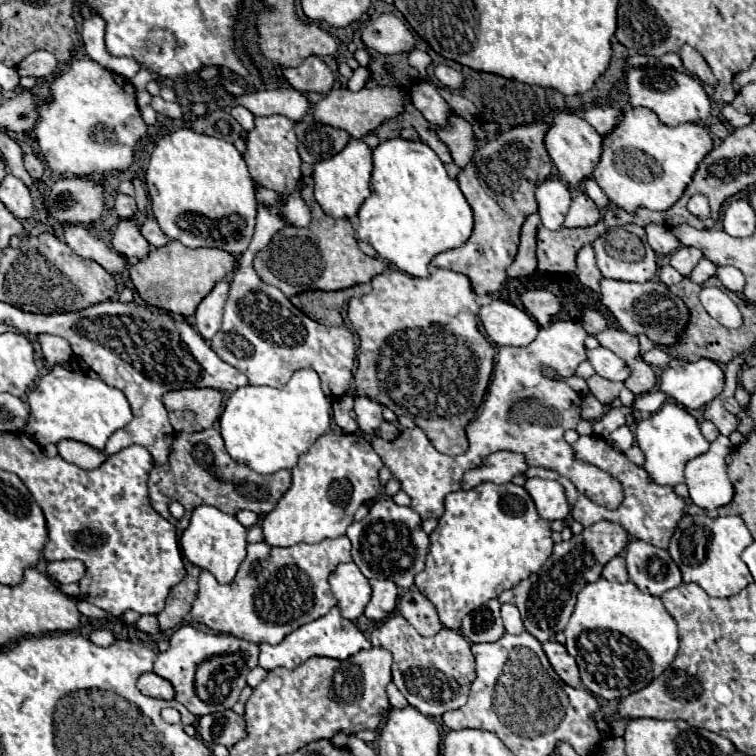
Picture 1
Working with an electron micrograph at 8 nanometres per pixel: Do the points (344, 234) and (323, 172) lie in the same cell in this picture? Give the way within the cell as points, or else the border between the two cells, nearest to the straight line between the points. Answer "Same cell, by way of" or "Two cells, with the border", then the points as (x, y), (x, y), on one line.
Two cells, with the border (313, 186), (314, 197), (316, 198), (316, 201), (320, 204), (322, 211), (326, 213), (326, 215), (329, 215), (330, 217), (350, 220)

